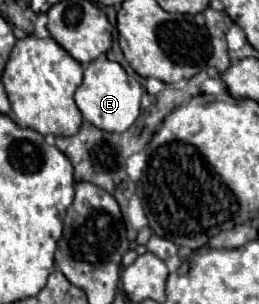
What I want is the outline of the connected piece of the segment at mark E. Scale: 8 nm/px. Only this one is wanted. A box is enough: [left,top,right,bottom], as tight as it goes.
[76,57,142,131]

